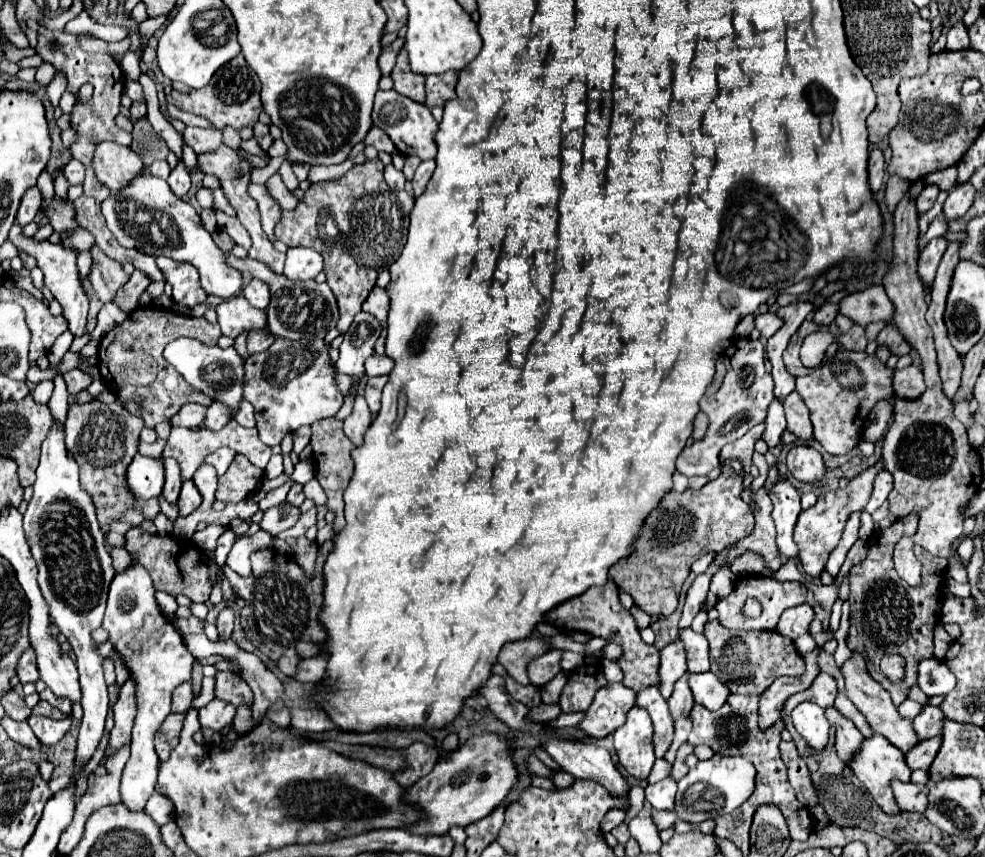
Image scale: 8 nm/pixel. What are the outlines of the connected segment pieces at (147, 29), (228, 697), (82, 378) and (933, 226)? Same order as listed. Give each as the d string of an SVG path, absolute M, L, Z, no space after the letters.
M161 16L161 18L153 18L153 20L145 20L145 22L141 22L141 26L139 26L139 32L141 32L141 48L147 44L147 40L153 36L153 32L163 24L167 20L167 16Z
M217 672L215 674L215 696L223 702L233 704L235 708L239 706L251 706L253 704L253 694L247 682L241 680L241 676L233 672Z
M69 370L63 374L63 378L69 394L79 394L93 382L93 378L89 378L89 372L83 372L83 370Z
M935 218L931 224L929 224L929 230L927 234L923 236L923 240L919 240L919 250L923 250L923 246L933 238L933 236L943 236L947 232L947 220L945 218Z

